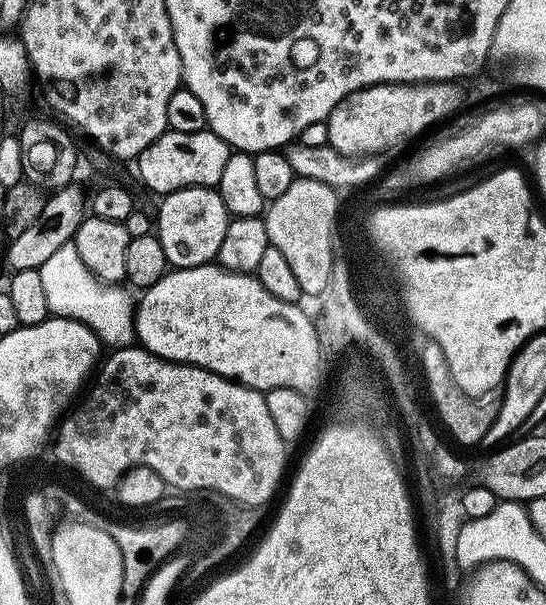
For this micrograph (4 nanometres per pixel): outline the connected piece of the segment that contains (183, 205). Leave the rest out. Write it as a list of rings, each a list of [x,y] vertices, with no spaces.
[[[182,188],[170,192],[158,201],[159,220],[157,216],[157,235],[161,242],[161,250],[165,250],[165,258],[172,269],[196,268],[202,264],[210,264],[221,250],[221,241],[225,238],[229,213],[225,202],[219,197],[215,188]]]

